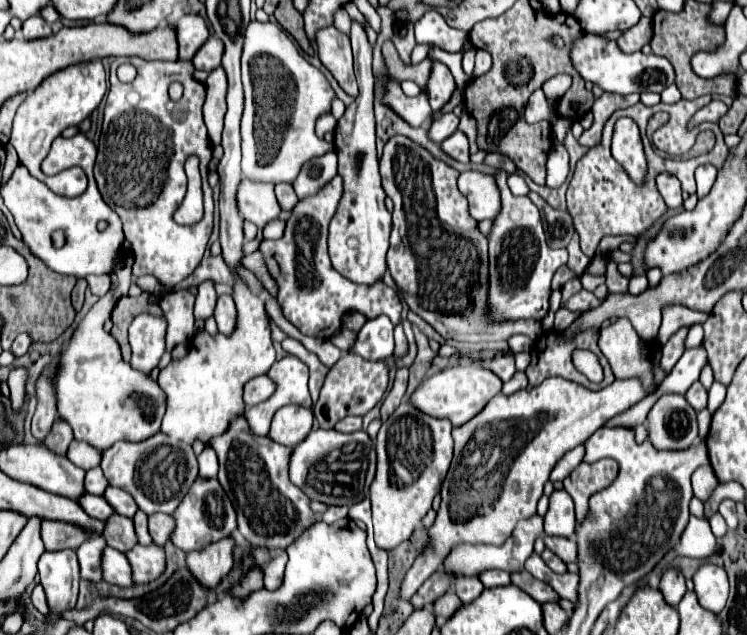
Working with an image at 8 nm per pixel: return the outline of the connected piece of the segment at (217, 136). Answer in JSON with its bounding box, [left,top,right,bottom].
[203,68,227,145]

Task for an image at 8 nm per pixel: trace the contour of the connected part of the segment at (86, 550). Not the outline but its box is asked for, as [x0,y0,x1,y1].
[75,536,105,582]

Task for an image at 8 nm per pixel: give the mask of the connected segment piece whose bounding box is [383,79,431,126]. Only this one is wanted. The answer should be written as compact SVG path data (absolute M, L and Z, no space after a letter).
M389 79L384 82L387 94L383 97L383 103L387 105L397 116L401 116L409 126L427 126L431 124L431 106L429 96L421 92L415 98L409 98L403 94L401 84L397 80Z

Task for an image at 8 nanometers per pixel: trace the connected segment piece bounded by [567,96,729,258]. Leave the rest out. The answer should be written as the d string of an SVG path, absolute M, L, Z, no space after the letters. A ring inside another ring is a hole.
M701 96L701 98L695 98L695 100L685 100L685 106L683 102L681 104L675 104L675 106L667 106L667 104L657 104L657 106L651 106L647 108L645 104L635 104L631 108L625 108L625 110L617 110L615 114L611 114L611 118L607 120L605 128L603 128L603 136L601 136L601 142L597 146L593 146L579 162L577 162L577 168L573 172L573 178L571 178L571 184L569 184L569 190L567 190L567 208L569 208L569 214L573 216L573 224L575 224L575 230L579 232L581 236L581 250L593 258L599 242L603 236L637 236L641 234L643 230L647 230L659 216L665 214L667 206L665 202L661 200L661 194L657 192L657 186L655 186L655 176L659 172L669 172L673 176L679 178L681 186L685 192L695 192L695 178L693 178L693 172L697 166L701 164L713 164L715 168L721 168L727 154L729 154L729 148L725 146L723 142L723 134L719 130L717 124L713 122L703 122L695 128L707 128L707 130L713 130L715 132L715 148L707 154L701 154L697 158L689 158L689 160L673 160L673 158L661 158L659 154L653 152L651 148L651 142L647 140L645 136L645 126L647 126L647 120L655 114L655 112L661 112L661 110L667 110L671 114L671 118L677 118L677 120L689 120L697 108L703 108L705 104L711 102L711 96ZM621 116L629 116L629 118L635 118L639 130L641 130L641 140L643 140L643 146L645 146L645 156L647 156L647 176L645 176L645 182L643 184L635 184L629 174L625 172L625 168L611 156L611 134L613 134L613 126L615 122L621 118Z

